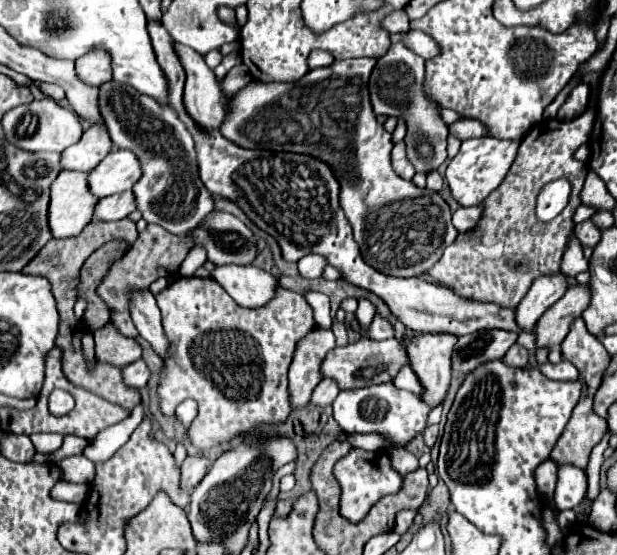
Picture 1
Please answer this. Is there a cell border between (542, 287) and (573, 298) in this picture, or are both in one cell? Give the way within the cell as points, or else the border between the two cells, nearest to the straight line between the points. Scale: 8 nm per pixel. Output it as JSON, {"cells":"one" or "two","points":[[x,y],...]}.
{"cells":"two","points":[[533,331],[544,311],[550,305],[556,303],[567,291],[567,288]]}

